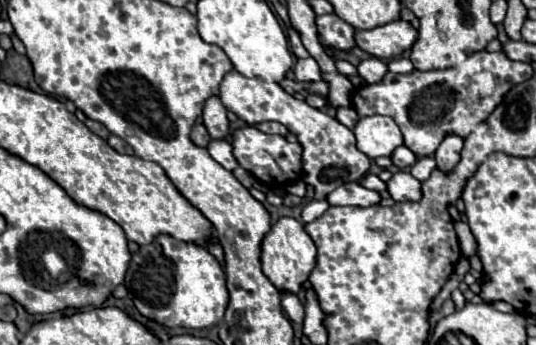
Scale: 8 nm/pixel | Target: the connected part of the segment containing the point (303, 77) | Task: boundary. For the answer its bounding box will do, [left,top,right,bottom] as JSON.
[293,57,321,81]

